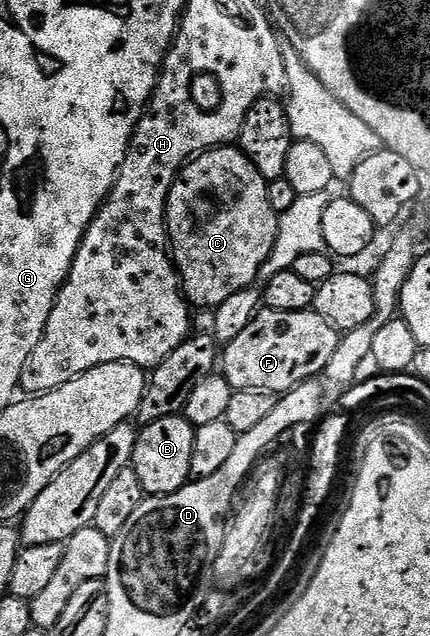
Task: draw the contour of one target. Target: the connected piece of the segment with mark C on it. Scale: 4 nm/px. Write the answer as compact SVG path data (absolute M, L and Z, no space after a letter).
M219 146L209 149L191 159L174 179L172 190L168 194L166 203L166 234L170 237L170 251L174 257L174 267L178 270L178 279L182 281L182 294L195 309L207 308L213 310L219 308L232 294L240 294L240 290L251 287L262 274L262 267L272 254L272 246L278 237L279 213L272 210L272 202L268 198L269 183L262 177L260 170L246 157L246 153L238 146Z

